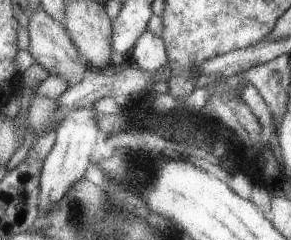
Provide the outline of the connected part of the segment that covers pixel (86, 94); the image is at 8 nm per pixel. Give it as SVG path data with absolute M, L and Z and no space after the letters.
M136 64L119 66L120 71L107 75L105 70L90 67L86 77L72 86L69 86L63 94L57 97L58 107L54 110L53 118L55 124L53 125L54 131L61 123L61 121L67 117L70 112L80 108L81 110L92 110L95 107L95 103L105 97L113 97L117 99L118 103L122 104L126 102L131 95L137 95L140 91L144 91L146 87L154 85L155 82L160 80L167 80L170 77L171 71L169 65L158 72L144 71Z

